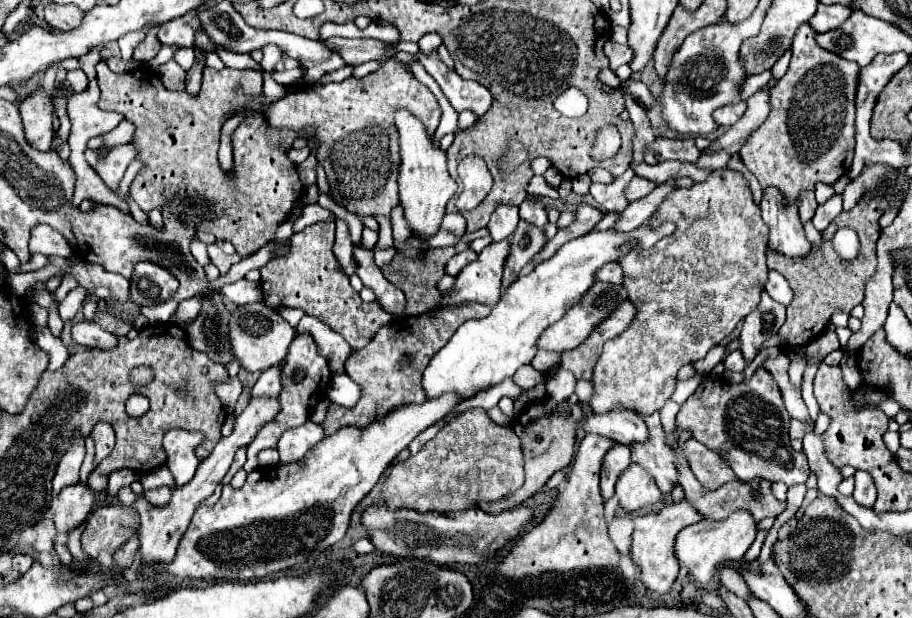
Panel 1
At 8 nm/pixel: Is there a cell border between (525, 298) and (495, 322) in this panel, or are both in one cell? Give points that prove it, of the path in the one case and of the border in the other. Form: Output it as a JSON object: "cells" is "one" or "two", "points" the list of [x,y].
{"cells":"one","points":[[517,317]]}

